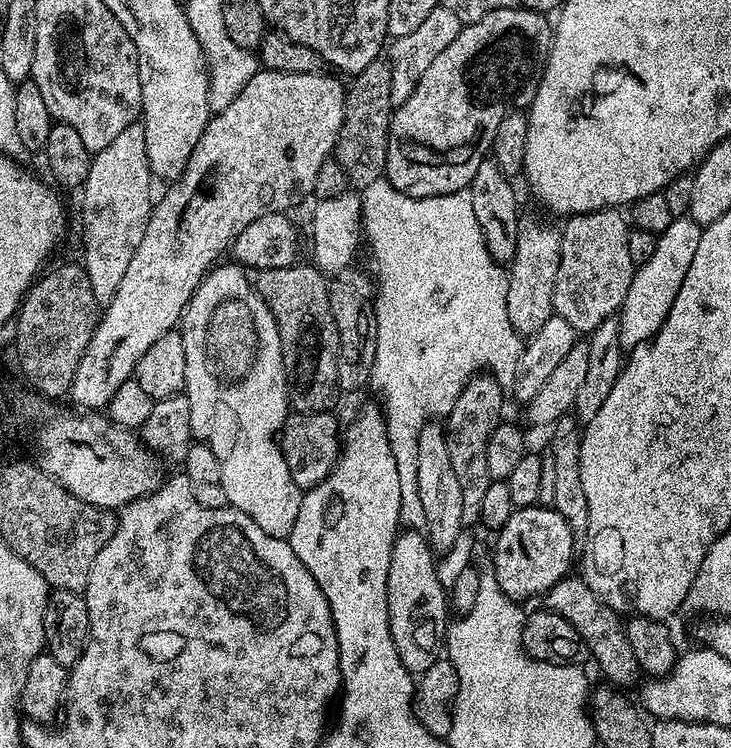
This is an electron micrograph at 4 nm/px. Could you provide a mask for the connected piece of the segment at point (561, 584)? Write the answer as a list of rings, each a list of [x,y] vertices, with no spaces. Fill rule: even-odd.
[[[569,574],[563,576],[546,593],[542,603],[544,603],[543,607],[547,611],[566,618],[566,622],[570,622],[574,626],[574,630],[584,639],[584,644],[588,647],[589,657],[593,661],[596,659],[596,664],[600,667],[601,674],[608,679],[605,681],[609,685],[621,690],[628,690],[628,687],[636,679],[641,679],[640,663],[638,658],[634,658],[634,650],[630,650],[630,638],[626,638],[624,633],[625,621],[622,619],[621,613],[606,606],[606,602],[602,602],[602,598],[598,598],[598,594],[594,594],[594,590],[590,590],[583,575]]]

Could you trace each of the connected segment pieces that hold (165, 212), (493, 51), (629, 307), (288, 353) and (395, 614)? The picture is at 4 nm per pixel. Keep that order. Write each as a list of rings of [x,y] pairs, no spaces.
[[[258,70],[234,100],[209,119],[179,180],[171,181],[167,185],[168,193],[155,201],[146,222],[146,234],[142,234],[142,242],[138,250],[134,250],[134,258],[130,258],[122,286],[118,286],[114,298],[103,309],[90,346],[86,346],[78,362],[70,393],[70,400],[77,404],[77,409],[107,409],[114,390],[118,390],[122,382],[133,379],[142,354],[181,323],[197,285],[223,257],[220,255],[231,249],[238,234],[242,234],[250,222],[271,212],[287,213],[288,208],[302,203],[311,194],[324,163],[336,151],[336,139],[344,121],[345,85],[324,75],[323,71],[298,74]]]
[[[517,6],[494,10],[490,14],[486,14],[486,18],[478,18],[478,22],[461,27],[458,38],[454,38],[454,42],[450,42],[450,46],[446,46],[446,50],[442,50],[442,54],[438,54],[438,58],[434,58],[434,62],[430,62],[429,68],[426,69],[426,74],[422,74],[422,78],[418,78],[418,86],[414,86],[414,94],[410,94],[410,98],[406,98],[406,102],[395,105],[392,121],[388,127],[388,149],[386,150],[386,166],[384,167],[386,183],[390,187],[416,199],[450,195],[451,192],[467,189],[474,178],[474,173],[478,170],[478,166],[489,155],[494,130],[498,130],[498,125],[502,123],[502,118],[506,118],[506,114],[513,107],[512,99],[519,94],[520,87],[527,82],[528,76],[532,79],[532,82],[539,81],[540,73],[543,72],[544,64],[548,60],[548,51],[552,48],[554,28],[548,19],[549,17],[543,12],[536,12],[533,8]]]
[[[674,218],[670,226],[666,226],[666,230],[655,237],[656,249],[653,252],[651,249],[645,255],[643,264],[635,269],[630,290],[626,290],[624,305],[618,313],[624,350],[648,343],[662,322],[666,322],[666,314],[670,314],[670,306],[674,306],[674,298],[678,298],[682,278],[686,278],[686,270],[690,270],[690,262],[694,262],[694,250],[698,250],[701,233],[701,225],[694,223],[691,218]]]
[[[297,262],[291,268],[250,268],[248,280],[252,289],[270,306],[276,319],[278,334],[284,355],[284,367],[288,375],[288,402],[297,412],[327,412],[333,406],[332,399],[338,393],[336,362],[340,355],[338,330],[328,301],[329,277],[311,263]]]
[[[404,530],[397,535],[390,554],[388,621],[390,622],[390,634],[394,638],[394,646],[398,650],[398,658],[402,658],[404,667],[413,674],[430,670],[430,666],[434,666],[434,662],[441,659],[442,649],[446,644],[450,615],[448,616],[448,600],[444,597],[446,589],[440,584],[436,573],[437,561],[431,544],[419,531]]]

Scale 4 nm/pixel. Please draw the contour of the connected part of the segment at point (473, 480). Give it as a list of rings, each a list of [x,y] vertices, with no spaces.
[[[491,374],[475,375],[459,394],[446,417],[446,454],[450,454],[450,466],[454,466],[454,474],[458,478],[458,487],[462,493],[462,518],[468,526],[479,521],[482,498],[493,481],[490,469],[486,466],[486,446],[488,435],[501,423],[504,394],[506,396],[505,389]]]

